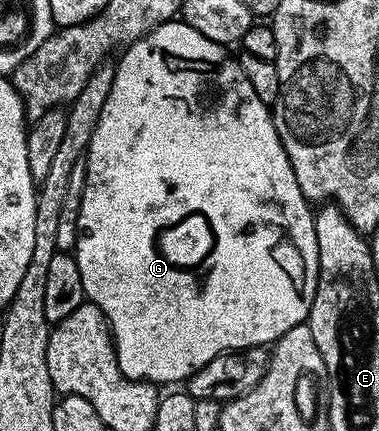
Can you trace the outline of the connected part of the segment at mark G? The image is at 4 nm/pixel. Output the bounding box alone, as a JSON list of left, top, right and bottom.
[73,19,319,387]

